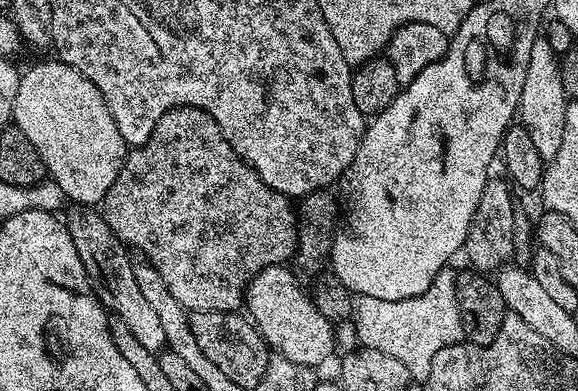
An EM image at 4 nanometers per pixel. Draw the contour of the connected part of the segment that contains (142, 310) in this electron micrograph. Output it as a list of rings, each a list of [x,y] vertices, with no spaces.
[[[72,208],[66,217],[66,225],[70,240],[74,240],[74,248],[78,251],[78,262],[82,268],[86,268],[86,276],[97,300],[104,305],[105,310],[121,318],[130,327],[130,332],[142,344],[142,348],[153,352],[165,349],[166,332],[162,328],[160,317],[142,297],[138,280],[134,280],[133,255],[129,247],[118,240],[118,236],[114,236],[114,228],[106,224],[103,213],[96,208]]]

